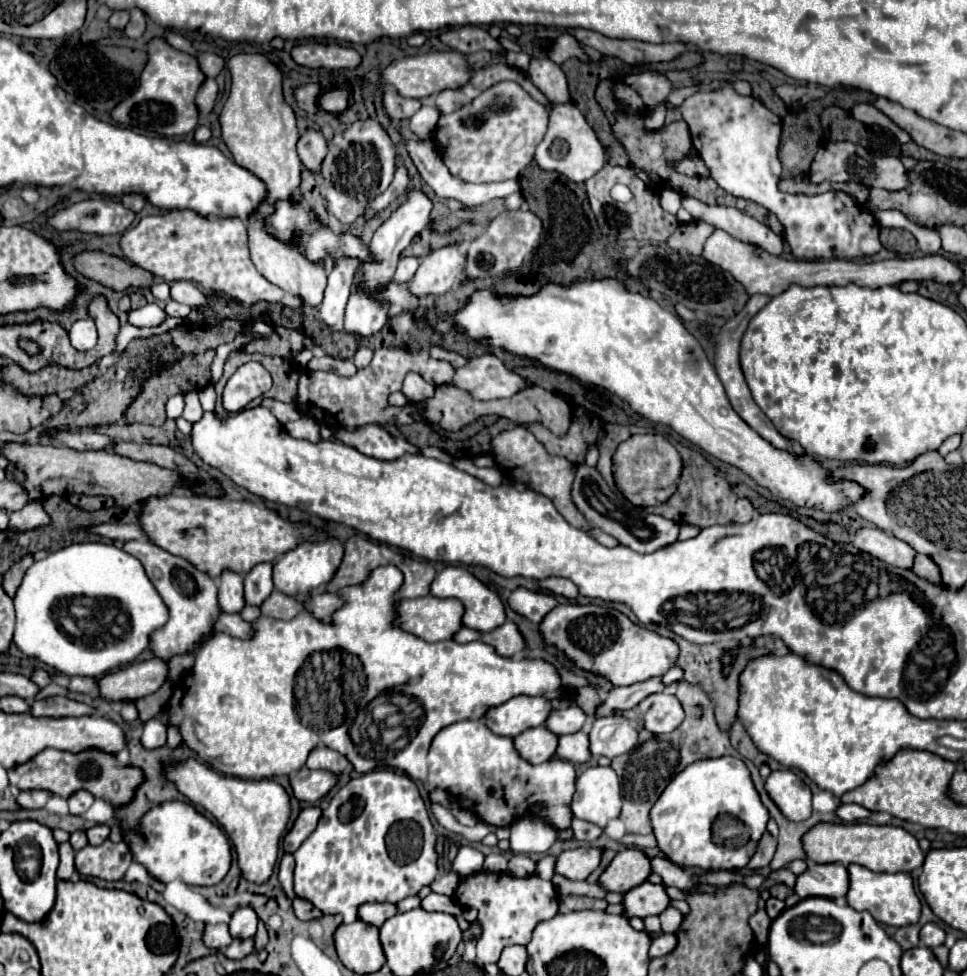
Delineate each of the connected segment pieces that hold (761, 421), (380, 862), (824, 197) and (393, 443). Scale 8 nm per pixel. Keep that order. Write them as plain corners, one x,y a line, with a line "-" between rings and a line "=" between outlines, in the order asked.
754,294
754,296
750,296
750,300
748,300
748,304
744,306
744,310
738,312
734,318
730,318
730,320
718,330
718,334
716,334
714,368
716,368
716,372
718,372
718,378
720,378
720,382
722,382
724,390
726,390
726,396
728,396
728,400
730,400
734,412
736,412
736,414
738,414
738,416
740,416
740,418
742,418
742,420
744,420
754,432
758,432
766,442
770,442
774,448
790,452
790,444
788,444
788,440
782,438
782,434
774,428
774,424
764,416
764,412
762,412
762,410
758,408
758,404
754,402
754,398
752,398
752,394
750,394
750,390
748,390
748,384
746,384
746,380
744,380
742,368
740,368
740,360
738,360
740,340
742,340
746,328
748,328
748,322
750,322
750,318
752,318
752,316
754,316
764,304
768,304
768,300
770,300
770,298
764,296
764,294
=
372,770
350,780
336,792
330,806
322,812
316,830
294,852
294,894
312,902
324,915
340,914
343,923
357,919
360,904
366,902
400,902
420,892
422,886
432,884
438,878
438,836
432,828
430,816
416,784
394,770
=
732,82
726,86
720,86
706,94
694,94
686,98
678,108
682,120
690,128
692,136
692,148
698,152
706,168
710,170
710,176
718,182
720,188
724,188
728,194
744,200
752,200
770,212
778,216
778,220
786,228
786,242
792,248
792,254
796,258
860,258
870,256
882,248
878,238
878,224
872,218
872,214
844,192
824,192
818,196
804,196
804,194
784,194
778,190
778,178
774,178
774,158
778,158
778,142
780,142
780,128
782,120
772,114
760,100
754,96
742,96
734,90
=
364,424
356,430
348,431
340,428
335,437
358,452
364,452
366,456
378,458
378,460
396,460
400,456
408,454
420,454
420,450
412,444
408,444
404,438
394,438
388,434
380,424

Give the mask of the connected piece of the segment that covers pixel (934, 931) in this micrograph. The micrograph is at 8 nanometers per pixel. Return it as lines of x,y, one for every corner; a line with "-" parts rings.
926,924
922,930
920,930
920,942
928,948
936,948
940,944
944,944
944,930
938,926
938,924

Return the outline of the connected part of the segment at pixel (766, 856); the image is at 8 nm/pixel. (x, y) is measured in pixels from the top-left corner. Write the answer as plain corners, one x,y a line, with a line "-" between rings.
764,832
764,836
762,836
760,842
758,842
756,854
754,854
752,860
750,860
750,868
762,868
762,866
768,866
770,860
772,860
772,856
774,856
774,848
776,848
774,836
770,836
770,832

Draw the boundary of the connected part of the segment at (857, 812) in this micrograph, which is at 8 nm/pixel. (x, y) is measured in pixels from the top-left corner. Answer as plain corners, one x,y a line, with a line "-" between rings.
842,804
842,806
838,806
838,816
844,820
844,822
856,822
856,820
864,820
864,818
868,818
872,812
870,810
866,810
864,806
860,806
860,804

